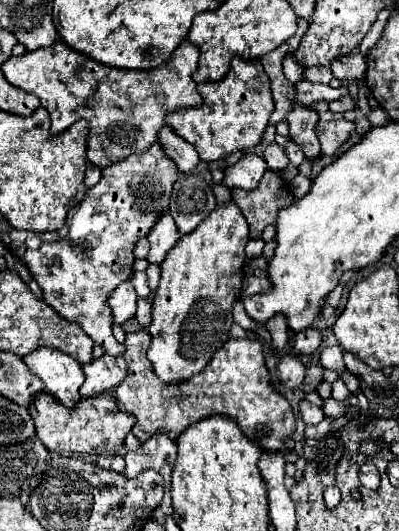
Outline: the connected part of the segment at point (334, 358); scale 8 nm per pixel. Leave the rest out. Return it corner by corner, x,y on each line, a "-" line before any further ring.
333,346
333,348
323,348
321,350
321,366
327,370
333,370
337,374
343,374
345,362
343,362
343,354
341,354
341,346

